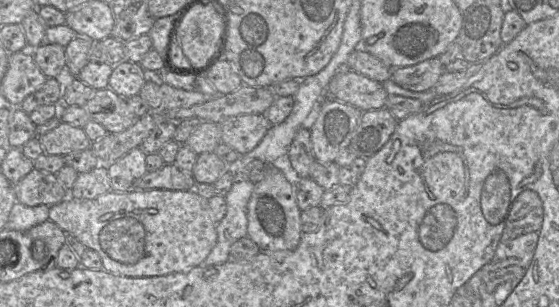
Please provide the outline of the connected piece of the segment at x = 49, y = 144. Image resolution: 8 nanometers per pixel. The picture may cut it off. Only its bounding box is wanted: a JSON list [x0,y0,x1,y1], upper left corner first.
[39,122,92,156]

